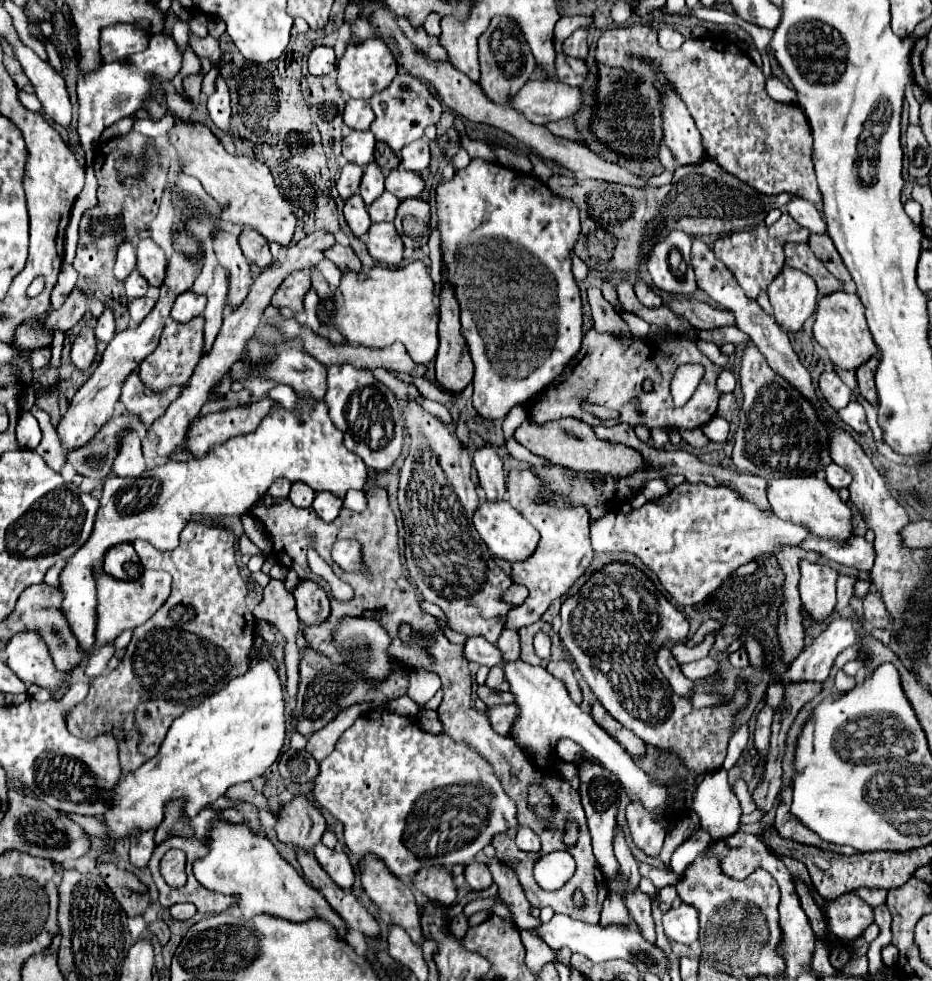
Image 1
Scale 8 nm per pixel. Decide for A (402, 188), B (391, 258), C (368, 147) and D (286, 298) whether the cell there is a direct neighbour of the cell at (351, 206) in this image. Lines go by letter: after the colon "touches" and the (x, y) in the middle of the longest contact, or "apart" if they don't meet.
A: apart
B: touches (367, 230)
C: apart
D: apart

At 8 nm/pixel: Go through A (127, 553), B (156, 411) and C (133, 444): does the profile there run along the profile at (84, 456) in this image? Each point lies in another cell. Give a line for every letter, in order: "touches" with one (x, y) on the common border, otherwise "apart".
A: apart
B: touches (135, 415)
C: touches (117, 444)

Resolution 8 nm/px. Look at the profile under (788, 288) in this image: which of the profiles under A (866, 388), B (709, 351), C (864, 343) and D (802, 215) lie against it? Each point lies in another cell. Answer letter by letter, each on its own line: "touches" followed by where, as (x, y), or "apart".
A: apart
B: apart
C: touches (816, 305)
D: apart

